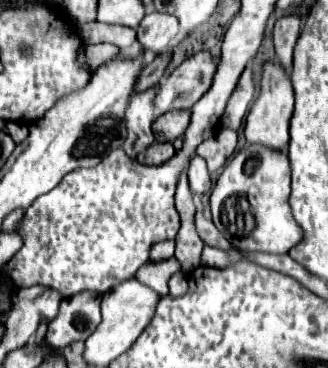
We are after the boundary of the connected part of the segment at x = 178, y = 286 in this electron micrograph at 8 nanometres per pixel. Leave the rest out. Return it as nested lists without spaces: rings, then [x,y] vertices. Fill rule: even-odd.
[[[174,273],[168,282],[170,295],[182,295],[186,289],[188,289],[188,283],[186,283],[186,275],[184,273]]]

